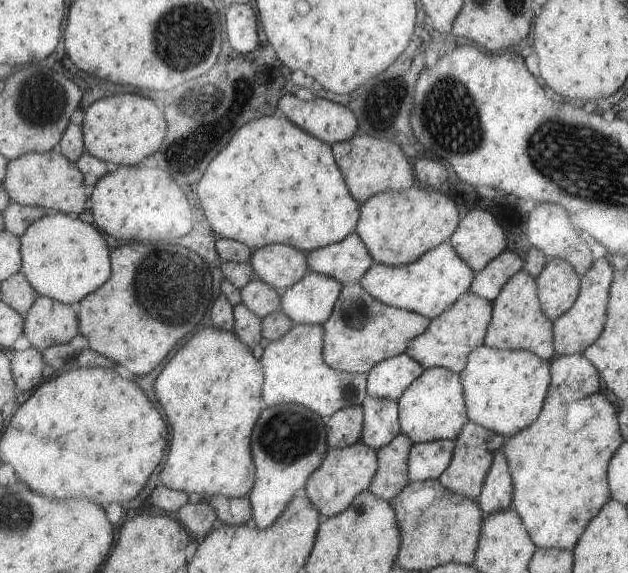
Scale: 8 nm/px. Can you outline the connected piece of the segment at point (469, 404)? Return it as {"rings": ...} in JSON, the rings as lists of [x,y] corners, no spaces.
{"rings":[[[482,345],[468,353],[466,364],[459,372],[459,377],[468,421],[507,438],[526,428],[530,422],[534,422],[534,418],[542,410],[550,380],[549,361],[543,361],[527,350],[498,350]]]}

